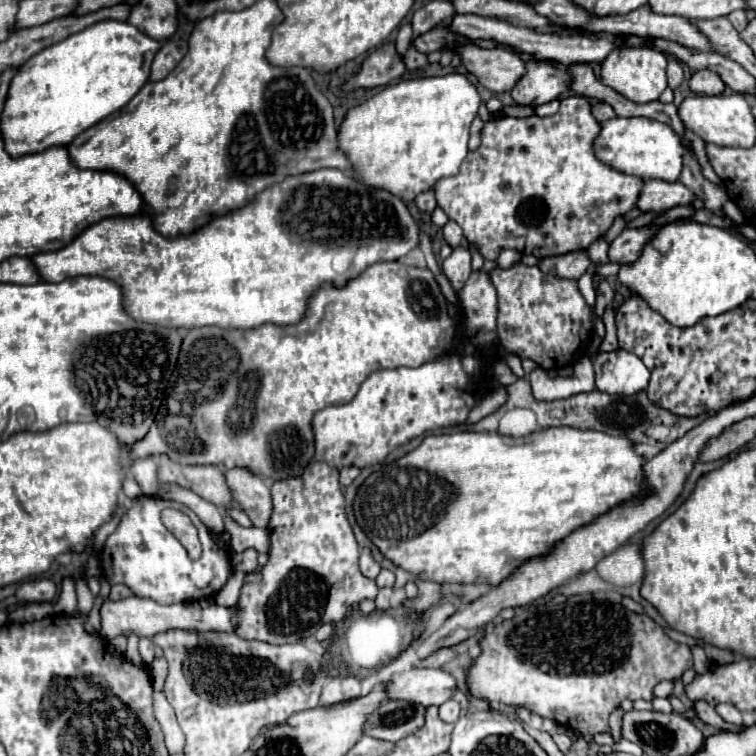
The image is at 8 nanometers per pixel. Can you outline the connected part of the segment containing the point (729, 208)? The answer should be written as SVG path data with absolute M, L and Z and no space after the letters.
M729 200L726 202L722 208L723 213L733 219L733 221L737 221L737 223L742 223L745 220L743 212L733 201Z

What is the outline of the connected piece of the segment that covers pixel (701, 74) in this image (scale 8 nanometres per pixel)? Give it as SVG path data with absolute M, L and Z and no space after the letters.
M705 69L705 71L697 71L691 77L689 89L697 95L721 95L725 91L725 83L717 73L711 73Z

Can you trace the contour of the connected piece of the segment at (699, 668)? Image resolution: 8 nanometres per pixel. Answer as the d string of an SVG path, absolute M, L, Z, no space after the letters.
M695 645L691 651L693 651L693 659L695 659L695 665L693 665L693 669L695 669L697 673L705 673L705 669L709 669L709 665L707 665L707 657L705 657L705 651L703 651L703 647Z

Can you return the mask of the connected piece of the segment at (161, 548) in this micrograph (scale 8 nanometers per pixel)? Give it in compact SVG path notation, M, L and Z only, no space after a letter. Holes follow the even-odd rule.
M141 495L135 499L133 507L125 511L119 527L113 535L109 535L101 553L105 577L111 585L125 583L137 597L147 597L157 601L159 605L173 605L185 601L197 601L201 597L213 597L231 575L231 563L227 559L227 549L211 535L211 531L199 521L199 517L187 509L185 505L177 505L173 501L165 501L159 497ZM173 507L193 517L193 525L199 531L199 539L203 545L203 555L197 561L187 557L183 545L173 537L173 533L163 525L161 511Z

